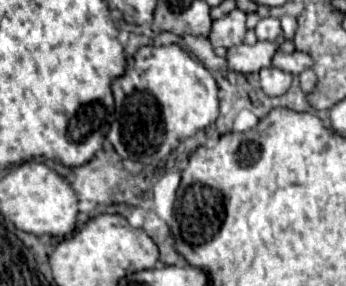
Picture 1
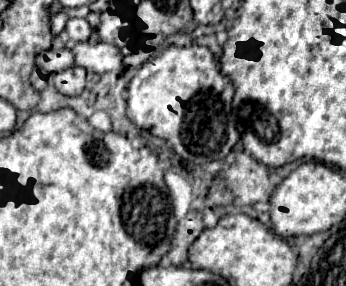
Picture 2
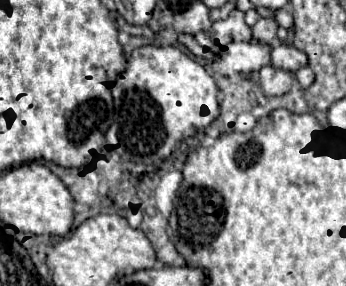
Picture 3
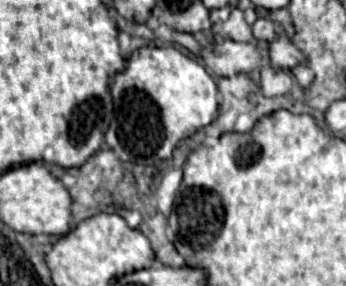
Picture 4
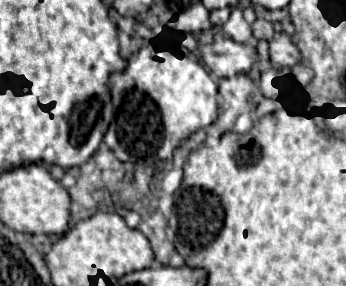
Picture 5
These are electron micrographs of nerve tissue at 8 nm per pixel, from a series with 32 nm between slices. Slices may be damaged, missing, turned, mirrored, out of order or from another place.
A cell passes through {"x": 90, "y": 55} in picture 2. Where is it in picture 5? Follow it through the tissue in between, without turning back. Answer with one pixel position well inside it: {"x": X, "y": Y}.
{"x": 226, "y": 58}

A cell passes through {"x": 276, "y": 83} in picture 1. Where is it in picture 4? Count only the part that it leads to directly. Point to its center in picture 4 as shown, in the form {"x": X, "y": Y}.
{"x": 275, "y": 82}

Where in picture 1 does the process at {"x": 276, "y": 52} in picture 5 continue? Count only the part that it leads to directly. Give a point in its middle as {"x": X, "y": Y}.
{"x": 296, "y": 64}

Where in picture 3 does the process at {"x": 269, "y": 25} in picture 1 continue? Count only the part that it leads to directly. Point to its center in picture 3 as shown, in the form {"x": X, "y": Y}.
{"x": 265, "y": 31}

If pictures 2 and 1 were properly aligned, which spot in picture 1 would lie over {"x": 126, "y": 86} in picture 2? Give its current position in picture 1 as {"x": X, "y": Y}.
{"x": 219, "y": 86}

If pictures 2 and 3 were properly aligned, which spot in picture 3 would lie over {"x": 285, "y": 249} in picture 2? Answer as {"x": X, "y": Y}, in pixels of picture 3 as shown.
{"x": 60, "y": 249}

